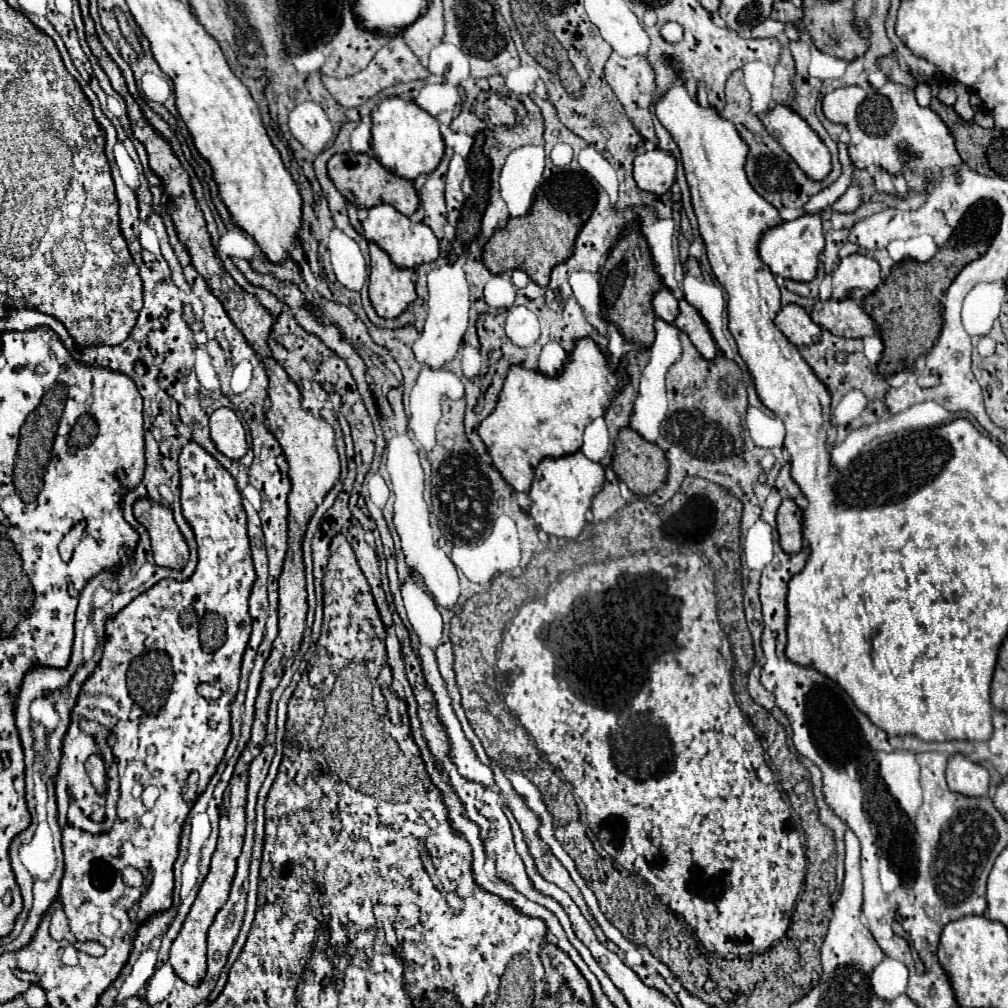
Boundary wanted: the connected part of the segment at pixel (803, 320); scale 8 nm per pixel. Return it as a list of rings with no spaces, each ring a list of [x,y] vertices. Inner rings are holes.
[[[794,303],[778,311],[774,325],[786,335],[792,345],[808,345],[820,341],[820,327],[810,319],[810,315],[802,307]]]

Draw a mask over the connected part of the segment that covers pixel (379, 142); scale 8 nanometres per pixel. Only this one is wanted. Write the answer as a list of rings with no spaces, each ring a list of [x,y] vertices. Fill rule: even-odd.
[[[388,97],[372,111],[370,145],[374,159],[384,169],[408,181],[414,181],[418,175],[430,175],[444,155],[444,141],[438,129],[438,121],[424,109],[418,109],[414,101],[406,101],[402,97]]]

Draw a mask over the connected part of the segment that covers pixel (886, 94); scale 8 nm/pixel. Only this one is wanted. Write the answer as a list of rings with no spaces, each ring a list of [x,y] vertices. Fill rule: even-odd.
[[[890,79],[874,93],[868,93],[862,87],[844,87],[826,93],[822,99],[822,111],[832,123],[840,123],[848,129],[848,153],[858,169],[876,165],[902,177],[908,189],[916,193],[926,191],[934,173],[958,173],[964,165],[954,147],[954,137],[940,115],[932,109],[920,107],[916,103],[914,89],[902,87]],[[900,143],[906,143],[906,147],[900,149]]]

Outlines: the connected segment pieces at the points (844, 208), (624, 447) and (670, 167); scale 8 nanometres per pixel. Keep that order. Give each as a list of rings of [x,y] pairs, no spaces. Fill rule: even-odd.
[[[850,185],[848,191],[846,191],[836,203],[832,203],[830,207],[832,207],[832,211],[836,211],[836,213],[852,213],[852,211],[856,211],[856,209],[860,207],[862,199],[864,199],[864,187],[860,187],[860,185]]]
[[[624,427],[624,429],[620,429],[620,433],[618,433],[616,441],[614,441],[612,469],[614,469],[616,477],[618,477],[620,481],[624,481],[634,495],[638,495],[638,497],[648,497],[648,495],[652,495],[656,489],[662,487],[662,483],[664,483],[664,479],[666,479],[668,461],[666,461],[662,449],[658,449],[656,443],[646,441],[646,439],[642,439],[638,433],[634,433],[634,429]]]
[[[654,149],[638,155],[634,159],[634,181],[642,191],[656,195],[668,193],[674,183],[676,161],[670,153]]]

